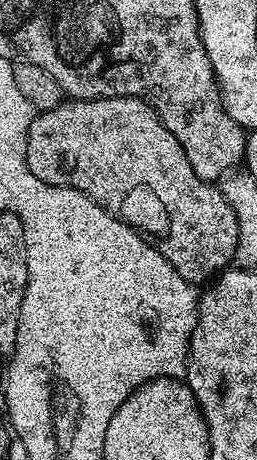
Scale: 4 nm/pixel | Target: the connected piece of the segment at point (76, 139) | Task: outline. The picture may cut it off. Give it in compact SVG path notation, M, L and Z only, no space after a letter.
M134 97L126 99L71 99L63 101L59 106L49 111L38 112L34 116L32 125L29 126L27 163L33 177L37 177L42 183L48 183L54 187L72 187L75 191L85 193L90 199L97 201L97 205L104 207L110 215L114 215L122 223L129 224L151 246L162 253L165 261L169 261L169 265L173 265L175 272L181 277L185 277L187 283L206 284L208 281L214 280L224 269L232 266L235 252L239 250L239 226L233 209L225 201L222 190L216 189L210 183L203 182L201 177L197 177L197 173L193 173L193 165L189 165L189 157L185 153L185 149L181 149L177 137L173 137L173 133L169 133L169 129L165 129L165 125L159 120L158 113L144 100Z

